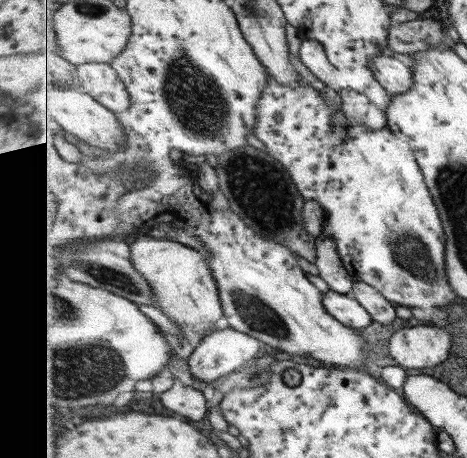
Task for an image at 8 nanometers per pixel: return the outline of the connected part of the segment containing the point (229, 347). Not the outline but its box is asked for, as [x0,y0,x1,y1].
[188,326,265,383]

